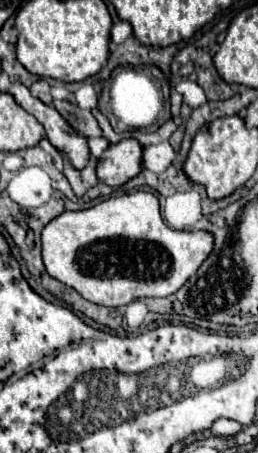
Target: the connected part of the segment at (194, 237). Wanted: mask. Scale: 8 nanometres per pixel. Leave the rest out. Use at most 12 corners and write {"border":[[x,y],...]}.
{"border":[[152,192],[64,212],[48,274],[124,306],[170,296],[212,252]]}

